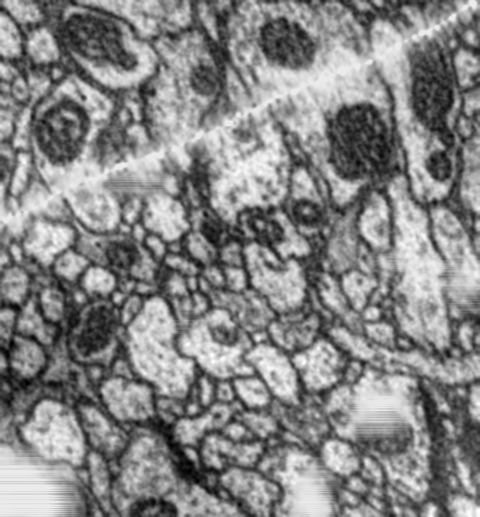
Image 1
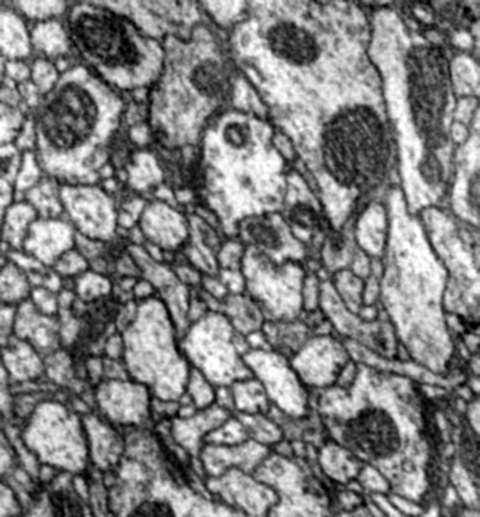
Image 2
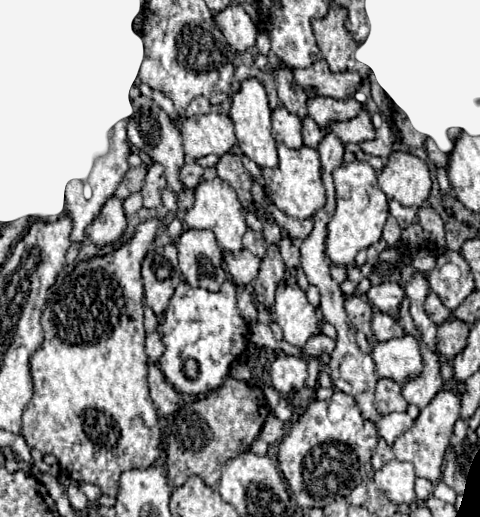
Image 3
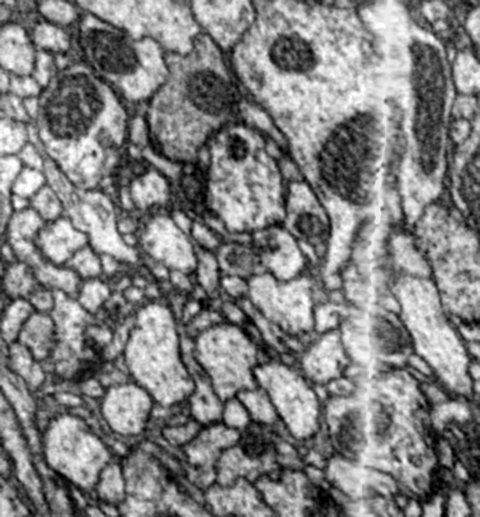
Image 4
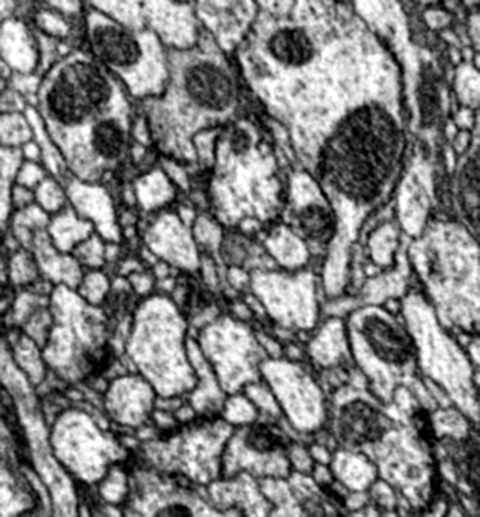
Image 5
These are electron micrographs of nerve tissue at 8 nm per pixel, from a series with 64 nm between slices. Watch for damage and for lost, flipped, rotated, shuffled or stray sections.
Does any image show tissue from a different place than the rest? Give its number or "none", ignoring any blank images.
none

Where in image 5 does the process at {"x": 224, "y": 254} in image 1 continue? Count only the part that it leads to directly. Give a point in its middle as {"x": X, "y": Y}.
{"x": 238, "y": 250}

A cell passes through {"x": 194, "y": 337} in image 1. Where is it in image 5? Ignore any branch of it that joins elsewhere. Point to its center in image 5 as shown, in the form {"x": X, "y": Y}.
{"x": 230, "y": 344}

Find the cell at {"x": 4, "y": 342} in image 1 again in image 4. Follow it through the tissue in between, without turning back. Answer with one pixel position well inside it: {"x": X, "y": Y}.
{"x": 17, "y": 312}

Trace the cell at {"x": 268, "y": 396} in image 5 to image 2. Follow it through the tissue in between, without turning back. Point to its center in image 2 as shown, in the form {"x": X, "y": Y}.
{"x": 249, "y": 396}

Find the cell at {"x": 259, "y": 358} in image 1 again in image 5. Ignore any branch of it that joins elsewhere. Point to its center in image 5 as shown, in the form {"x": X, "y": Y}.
{"x": 303, "y": 401}

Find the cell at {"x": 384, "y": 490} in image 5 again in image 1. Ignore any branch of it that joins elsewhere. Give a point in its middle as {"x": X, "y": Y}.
{"x": 373, "y": 471}

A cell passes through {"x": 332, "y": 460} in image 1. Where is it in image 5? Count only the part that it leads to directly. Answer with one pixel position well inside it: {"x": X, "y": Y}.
{"x": 356, "y": 472}

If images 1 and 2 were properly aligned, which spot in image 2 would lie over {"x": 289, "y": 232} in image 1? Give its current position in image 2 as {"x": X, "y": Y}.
{"x": 283, "y": 235}

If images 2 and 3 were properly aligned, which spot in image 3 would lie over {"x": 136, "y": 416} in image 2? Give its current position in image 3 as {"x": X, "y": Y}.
{"x": 402, "y": 161}

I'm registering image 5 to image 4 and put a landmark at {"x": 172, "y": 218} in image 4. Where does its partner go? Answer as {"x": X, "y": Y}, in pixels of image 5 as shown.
{"x": 173, "y": 210}

